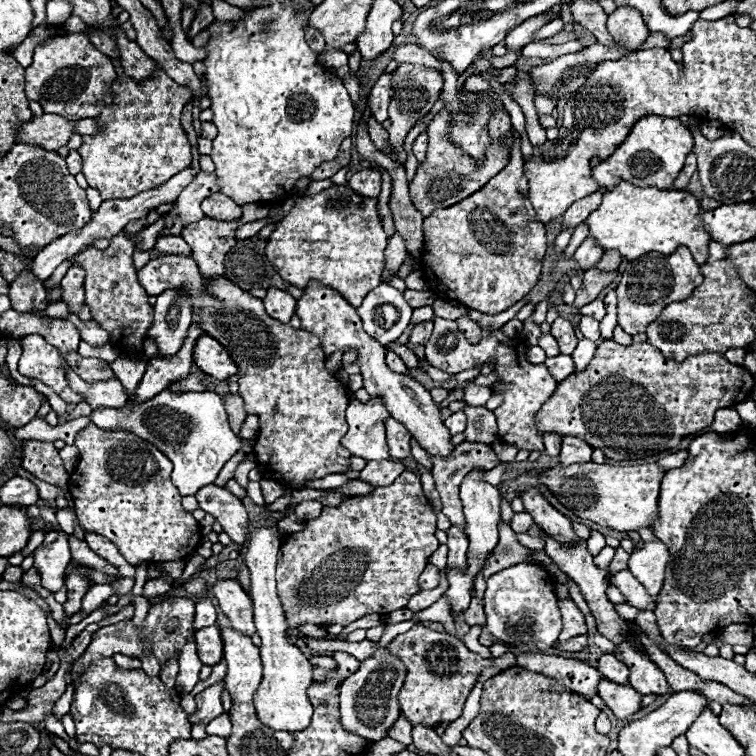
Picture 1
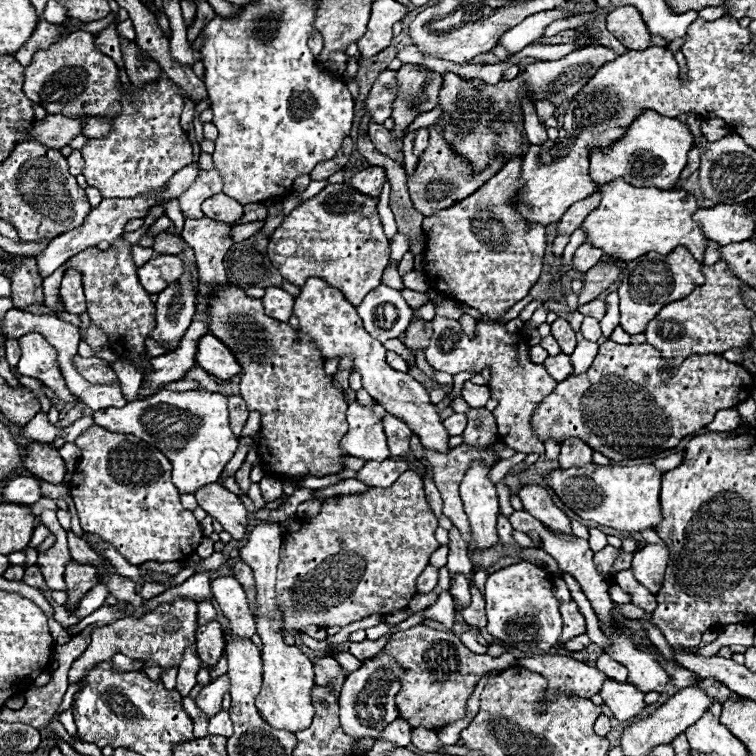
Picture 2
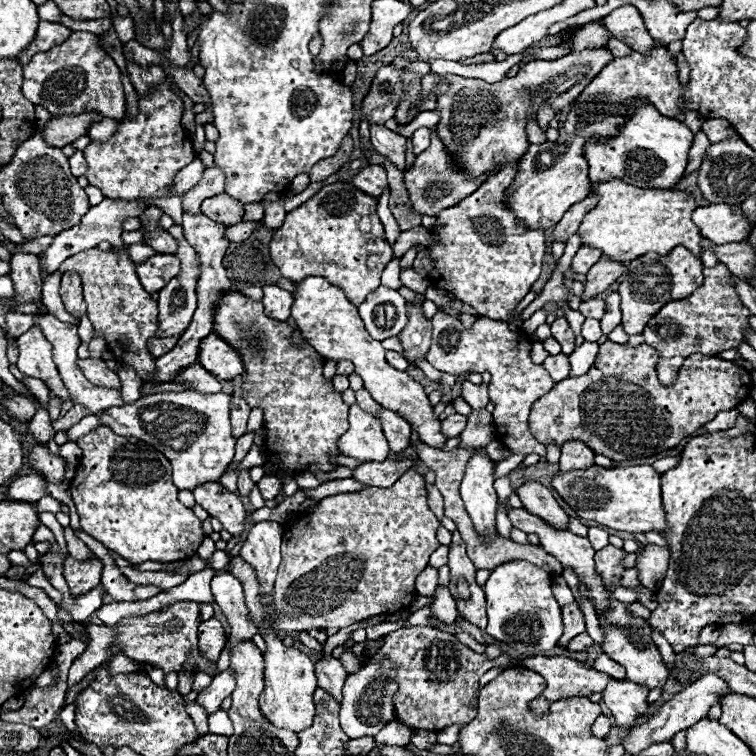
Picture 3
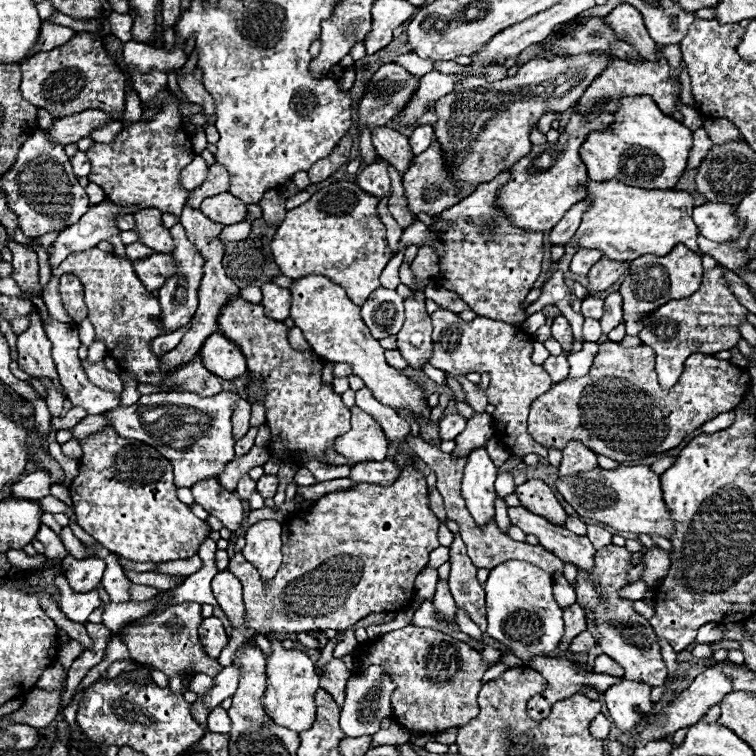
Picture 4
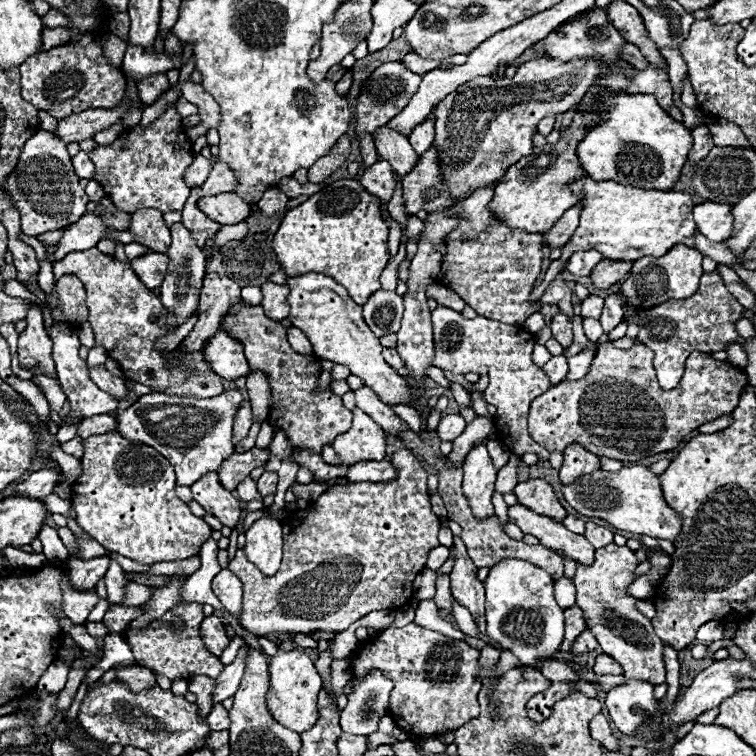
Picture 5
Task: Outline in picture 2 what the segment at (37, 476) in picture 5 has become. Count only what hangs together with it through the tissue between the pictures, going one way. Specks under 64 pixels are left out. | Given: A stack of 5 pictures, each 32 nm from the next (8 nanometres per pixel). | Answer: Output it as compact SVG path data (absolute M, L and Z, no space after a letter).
M18 476L14 480L8 482L8 486L4 486L4 502L14 502L14 504L34 504L42 498L40 492L40 478L34 476Z

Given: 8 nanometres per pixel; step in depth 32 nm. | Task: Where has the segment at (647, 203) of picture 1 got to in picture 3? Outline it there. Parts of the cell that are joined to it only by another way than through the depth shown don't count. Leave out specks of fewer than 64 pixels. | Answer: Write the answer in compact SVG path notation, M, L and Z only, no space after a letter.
M622 180L592 182L592 192L598 196L598 204L584 216L580 224L582 246L594 246L604 256L616 262L630 262L648 252L660 256L668 254L678 244L684 244L696 256L702 254L700 230L692 222L696 208L692 194L682 190L658 190L658 188L636 188Z

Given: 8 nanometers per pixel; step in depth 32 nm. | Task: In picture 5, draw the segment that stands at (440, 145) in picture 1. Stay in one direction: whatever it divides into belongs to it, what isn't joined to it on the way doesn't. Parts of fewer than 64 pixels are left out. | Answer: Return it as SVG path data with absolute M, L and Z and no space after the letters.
M434 148L424 152L418 166L400 182L408 214L416 214L420 210L432 212L450 206L450 196L446 186L442 184L442 174L438 170L438 154Z

